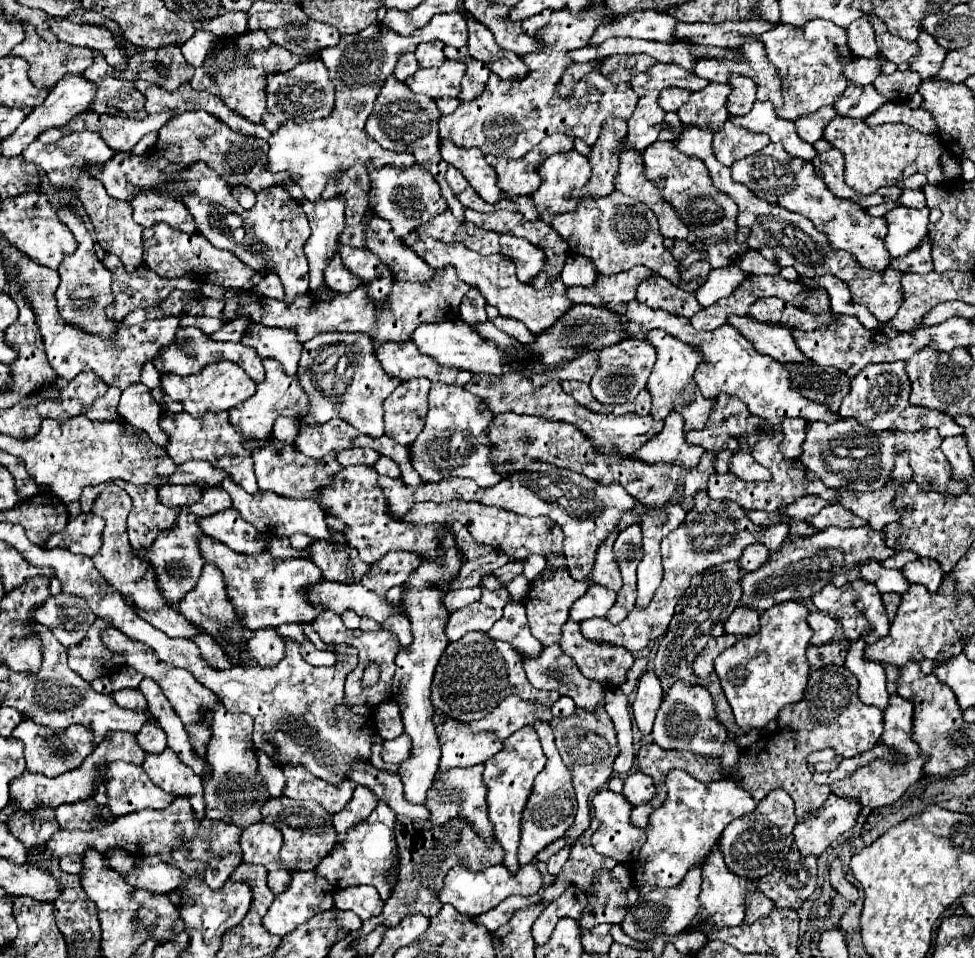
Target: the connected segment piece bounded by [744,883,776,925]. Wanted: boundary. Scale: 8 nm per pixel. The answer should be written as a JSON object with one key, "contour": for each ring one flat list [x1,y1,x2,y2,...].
{"contour":[[748,883,746,887,746,917,744,923,752,923,758,921,762,917,768,917,768,913,772,913,776,905,772,903,772,899,768,899,764,893,760,893,760,889,754,883]]}

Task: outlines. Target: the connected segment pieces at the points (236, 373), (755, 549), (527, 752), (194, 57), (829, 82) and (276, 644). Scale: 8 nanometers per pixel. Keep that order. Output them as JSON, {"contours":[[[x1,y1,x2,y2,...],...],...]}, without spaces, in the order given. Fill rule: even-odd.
{"contours":[[[218,361,218,363,206,365,202,369,202,373,198,373,198,375,180,377,180,375,172,375,172,373,162,373,160,387,174,401,182,403,186,413,190,413,192,417,204,417,204,413,228,411,228,409,236,407,238,403,246,401,250,395,254,395,256,383,244,373,244,369,240,365,228,363,228,361]],[[750,545,740,557,740,567,744,571,756,571,768,561,768,557,770,557,770,549,766,545]],[[530,725,514,731,504,741,504,749,500,753,496,753,496,757,492,757,492,759,488,759,484,763,484,783,488,785,490,821,494,825,496,839,504,847,504,861,502,863,512,873,516,873,516,869,518,869,516,851,518,851,518,841,520,841,520,815,522,815,526,799,528,799,528,795,532,791,534,777,544,769,544,765,546,765,546,757,542,753,536,731]],[[196,31,194,37,182,45,182,55,186,57,186,61,192,67,200,67,200,65,204,65,206,55,216,45,216,41,218,41,218,37,212,35,210,31]],[[812,19,804,27,780,23,760,39,766,47,768,59,776,65,782,79,784,105,778,109,778,117,794,121,800,115,814,113,816,109,834,105,840,99,848,85,848,79,844,77,844,65,848,65,854,55,848,47,846,29,832,25,832,21]],[[256,629,248,641,248,651,260,667,274,667,284,657,284,639,276,629]]]}

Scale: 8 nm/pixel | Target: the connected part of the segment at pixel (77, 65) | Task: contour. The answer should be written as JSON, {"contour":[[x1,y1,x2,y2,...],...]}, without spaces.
{"contour":[[34,27,26,29,28,35,12,55,20,55,30,63,30,79,36,87,54,87,66,73,84,73,92,65,92,49,74,47,62,41,48,43,38,37]]}

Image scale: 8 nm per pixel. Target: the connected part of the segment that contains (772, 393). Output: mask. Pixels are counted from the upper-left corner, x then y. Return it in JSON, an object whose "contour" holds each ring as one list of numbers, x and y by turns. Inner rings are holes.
{"contour":[[630,301,624,305,612,305,606,307,612,309,612,313,620,313,620,317,632,317,632,321,628,321,628,333,632,335,640,335,640,333,650,333,652,329,662,329,686,343,698,345,702,349,704,361,698,365,696,373,694,373,694,381,698,385,698,389,702,391,704,397,714,399,720,393,728,393,728,395,736,395,740,397,750,413,764,417,770,421,770,425,780,425,782,417,804,417,806,421,836,421,840,419,838,413,830,413,828,407,820,405,820,403,812,403,808,399,804,399,788,381,788,371,778,363,772,361,768,355,762,355,756,351,756,347,752,343,748,343,748,339,732,325,722,325,720,329,714,331,696,331,692,329,690,319,686,317,672,317,672,313,664,313,664,309,648,309,648,305,640,305,640,301]]}

